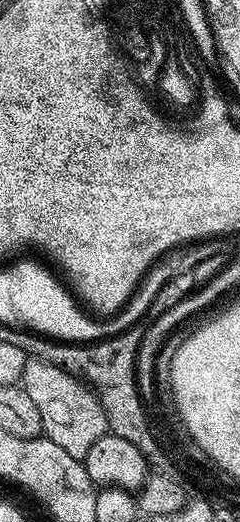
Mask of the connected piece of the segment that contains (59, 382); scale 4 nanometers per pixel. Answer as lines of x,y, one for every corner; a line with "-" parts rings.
29,359
25,363
21,386
29,393
41,413
43,433
57,447
69,451
69,455
82,458
109,431
107,416
101,407
99,398
80,378
65,372
48,361

